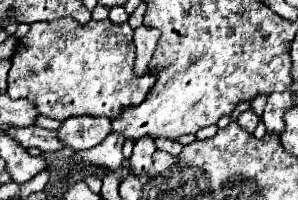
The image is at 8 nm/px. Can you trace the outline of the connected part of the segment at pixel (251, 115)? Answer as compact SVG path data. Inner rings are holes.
M246 110L246 112L240 114L240 126L242 126L244 130L248 130L250 134L254 132L254 128L256 128L258 122L260 122L260 116L258 116L254 110Z

